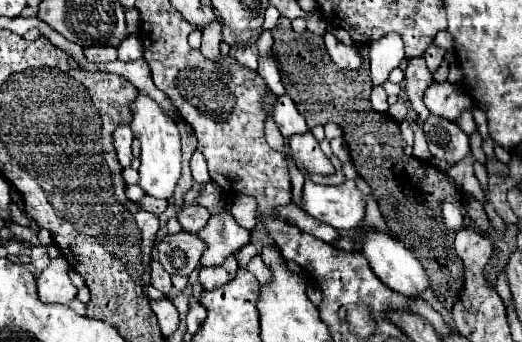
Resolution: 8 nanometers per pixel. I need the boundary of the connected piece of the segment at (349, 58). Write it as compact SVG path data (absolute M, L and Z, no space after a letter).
M326 29L324 33L324 43L326 43L326 49L330 53L330 57L342 67L342 69L350 69L350 71L358 71L360 65L362 65L362 57L358 55L358 51L354 47L346 47L342 45L330 29Z

